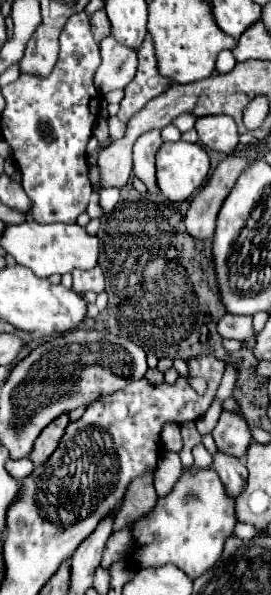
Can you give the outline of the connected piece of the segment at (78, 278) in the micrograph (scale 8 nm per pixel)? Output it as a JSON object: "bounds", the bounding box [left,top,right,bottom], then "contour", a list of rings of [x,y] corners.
{"bounds":[73,265,105,293],"contour":[[[97,265],[93,271],[73,271],[73,291],[83,293],[83,291],[93,291],[101,293],[105,289],[105,279],[103,271]]]}

